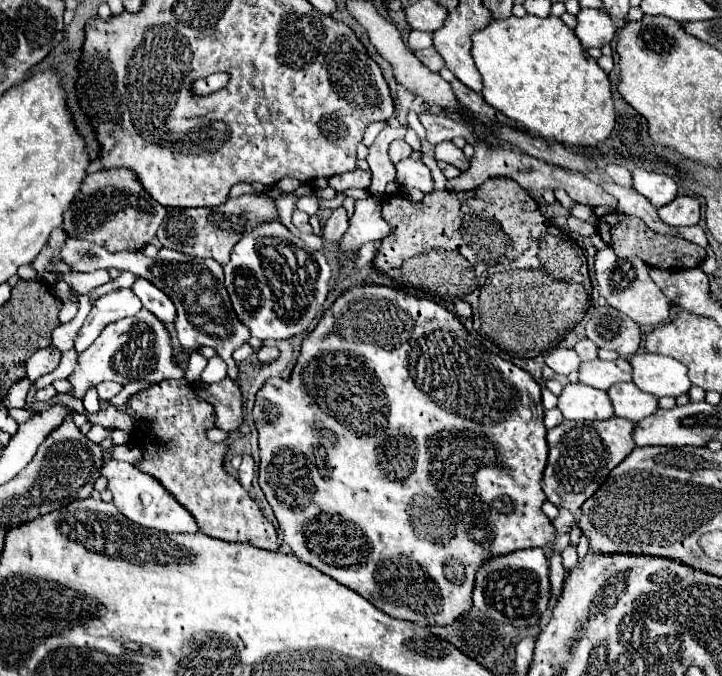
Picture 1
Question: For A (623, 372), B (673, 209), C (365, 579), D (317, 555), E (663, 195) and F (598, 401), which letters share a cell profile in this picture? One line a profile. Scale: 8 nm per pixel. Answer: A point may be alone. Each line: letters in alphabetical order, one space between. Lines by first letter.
A
B
C D
E
F

